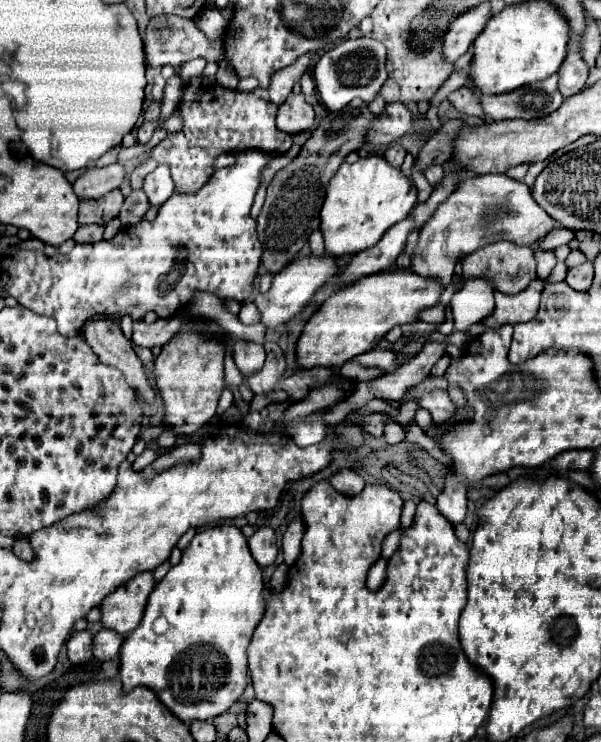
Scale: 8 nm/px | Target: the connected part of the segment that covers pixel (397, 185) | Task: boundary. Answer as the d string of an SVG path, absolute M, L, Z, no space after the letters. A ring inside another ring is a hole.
M380 156L360 158L356 164L344 162L328 182L326 200L320 210L320 232L324 236L324 252L342 258L346 254L358 254L364 248L370 248L372 244L376 244L376 240L380 240L380 236L384 236L384 232L390 226L404 220L414 204L416 204L416 190L410 186L410 182L402 176L398 168L392 168Z

